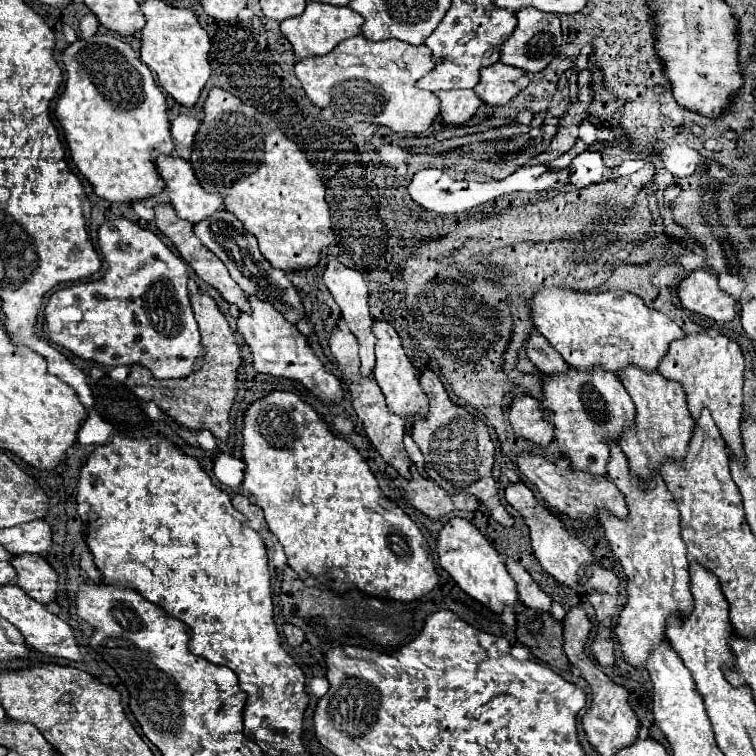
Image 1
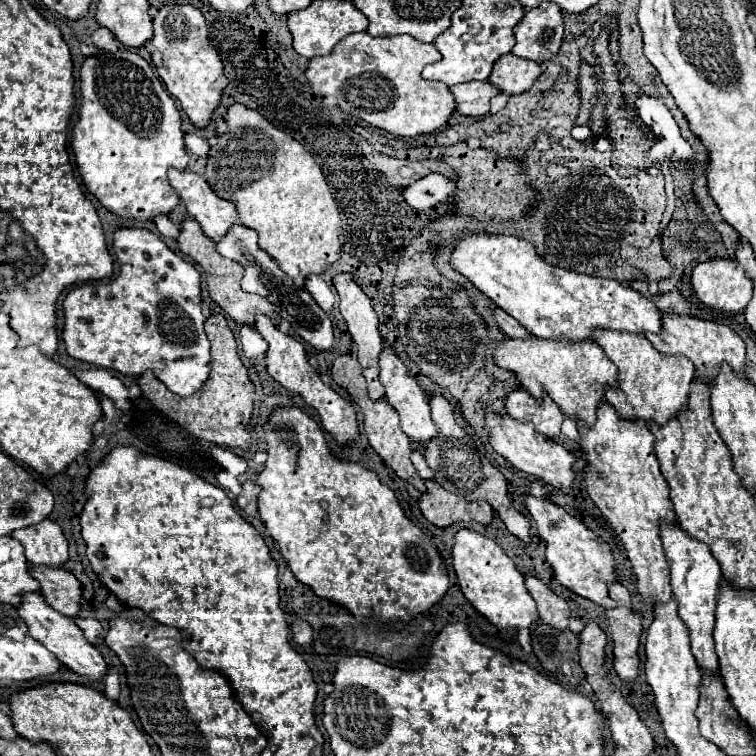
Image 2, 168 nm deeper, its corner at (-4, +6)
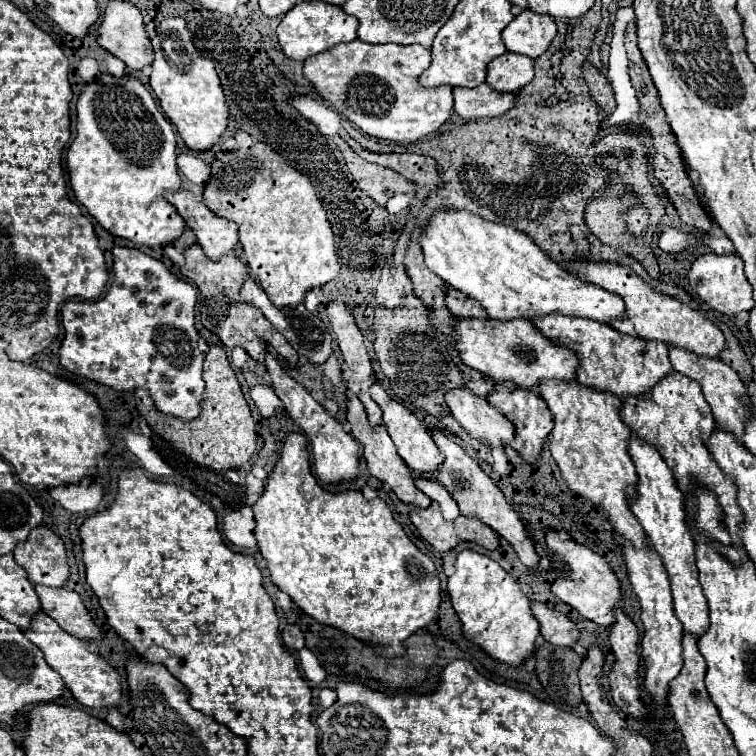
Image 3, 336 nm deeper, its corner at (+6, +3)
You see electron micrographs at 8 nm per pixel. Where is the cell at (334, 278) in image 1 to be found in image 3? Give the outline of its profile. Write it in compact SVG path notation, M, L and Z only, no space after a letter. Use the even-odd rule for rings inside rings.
M329 302L327 304L327 316L329 316L329 322L337 334L337 342L339 342L339 348L343 352L343 360L345 360L345 366L349 370L349 378L347 378L347 388L359 396L359 400L363 402L365 410L367 410L367 416L369 416L369 422L371 426L379 426L381 424L381 408L377 406L377 402L371 398L369 394L369 386L375 382L375 374L373 374L373 366L371 366L371 358L369 358L369 352L365 348L365 338L363 334L359 332L357 324L355 324L355 318L349 310L347 304L343 302Z

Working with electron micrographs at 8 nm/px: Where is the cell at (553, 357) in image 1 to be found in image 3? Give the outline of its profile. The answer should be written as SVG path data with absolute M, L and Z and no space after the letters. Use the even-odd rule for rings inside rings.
M451 288L449 296L447 296L447 308L449 308L455 316L459 316L459 318L481 318L481 320L487 318L485 308L483 308L477 300L467 298L465 294L461 294L461 292L455 290L455 288Z

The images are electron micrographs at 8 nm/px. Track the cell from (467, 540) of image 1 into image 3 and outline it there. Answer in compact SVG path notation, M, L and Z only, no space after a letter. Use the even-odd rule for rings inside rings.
M475 550L457 554L455 572L449 576L447 586L451 604L463 622L463 634L481 646L493 658L517 666L535 650L539 624L529 608L529 598L521 592L515 578L505 572L495 560Z

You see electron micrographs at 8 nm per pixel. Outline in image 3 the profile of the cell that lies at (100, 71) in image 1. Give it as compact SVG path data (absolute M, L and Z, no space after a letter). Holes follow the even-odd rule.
M105 72L93 82L83 84L77 100L77 134L67 150L67 170L75 198L105 230L145 246L165 246L181 236L185 222L163 196L165 190L179 190L181 186L175 158L177 142L173 126L159 112L155 98L137 76L113 76Z

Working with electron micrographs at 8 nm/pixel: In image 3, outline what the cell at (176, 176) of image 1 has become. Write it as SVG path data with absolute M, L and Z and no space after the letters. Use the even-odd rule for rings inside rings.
M179 188L177 192L165 194L167 202L171 202L181 218L187 222L187 226L195 232L197 242L201 244L203 252L211 260L219 260L221 254L233 250L239 242L237 236L237 226L229 222L227 218L219 218L213 214L199 196L193 192Z

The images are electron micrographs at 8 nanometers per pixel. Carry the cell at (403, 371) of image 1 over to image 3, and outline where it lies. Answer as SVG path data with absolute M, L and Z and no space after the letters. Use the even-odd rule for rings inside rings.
M375 380L375 384L371 386L371 396L373 396L373 400L379 404L379 408L383 410L383 424L387 426L389 436L391 436L391 440L395 442L397 452L399 452L399 456L405 460L405 464L407 464L415 474L433 474L435 468L443 462L443 456L439 454L437 444L435 444L433 438L429 436L427 426L425 426L411 410L407 410L403 404L395 402L393 398L389 398L389 394L385 392L385 388L383 388L377 380Z

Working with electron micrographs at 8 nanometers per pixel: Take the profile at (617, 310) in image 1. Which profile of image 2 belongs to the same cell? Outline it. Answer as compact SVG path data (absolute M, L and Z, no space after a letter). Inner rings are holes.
M467 235L465 239L457 241L449 259L451 267L469 279L475 289L487 295L497 307L507 311L513 319L517 319L529 333L543 337L543 339L569 339L581 341L591 339L593 329L617 329L627 333L659 333L661 331L661 311L641 293L633 291L631 287L623 287L615 279L601 279L591 277L575 271L567 271L555 265L549 265L535 249L533 243L527 239L519 239L513 235Z

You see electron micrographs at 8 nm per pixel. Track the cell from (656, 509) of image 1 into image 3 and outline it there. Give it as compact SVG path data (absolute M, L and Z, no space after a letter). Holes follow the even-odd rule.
M547 380L539 386L539 392L555 418L555 426L551 430L551 454L567 486L575 494L589 498L613 526L615 534L627 538L633 548L647 548L647 534L631 512L631 504L637 500L639 478L629 456L631 430L621 418L621 400L613 394L601 394L577 382Z

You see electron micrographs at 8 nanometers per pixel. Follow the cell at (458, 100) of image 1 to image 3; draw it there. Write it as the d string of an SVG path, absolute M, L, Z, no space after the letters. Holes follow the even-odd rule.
M481 84L477 88L453 88L455 112L465 120L477 120L485 116L501 116L505 114L515 100L511 92L495 92L489 84Z

